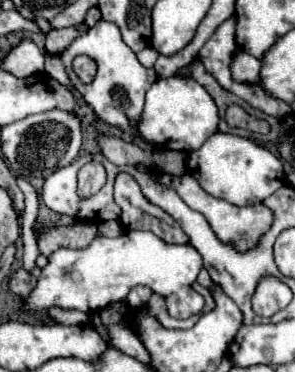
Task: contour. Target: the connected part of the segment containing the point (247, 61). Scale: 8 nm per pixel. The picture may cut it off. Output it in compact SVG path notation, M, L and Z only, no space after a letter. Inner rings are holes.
M237 51L233 57L233 79L241 83L255 83L261 79L261 61L245 51Z

